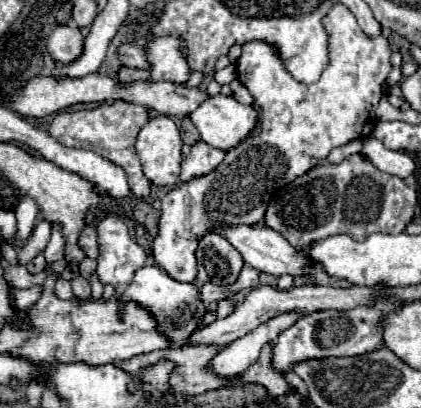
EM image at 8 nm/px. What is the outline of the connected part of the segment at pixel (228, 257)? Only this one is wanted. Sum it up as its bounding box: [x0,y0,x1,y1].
[197,233,243,285]

